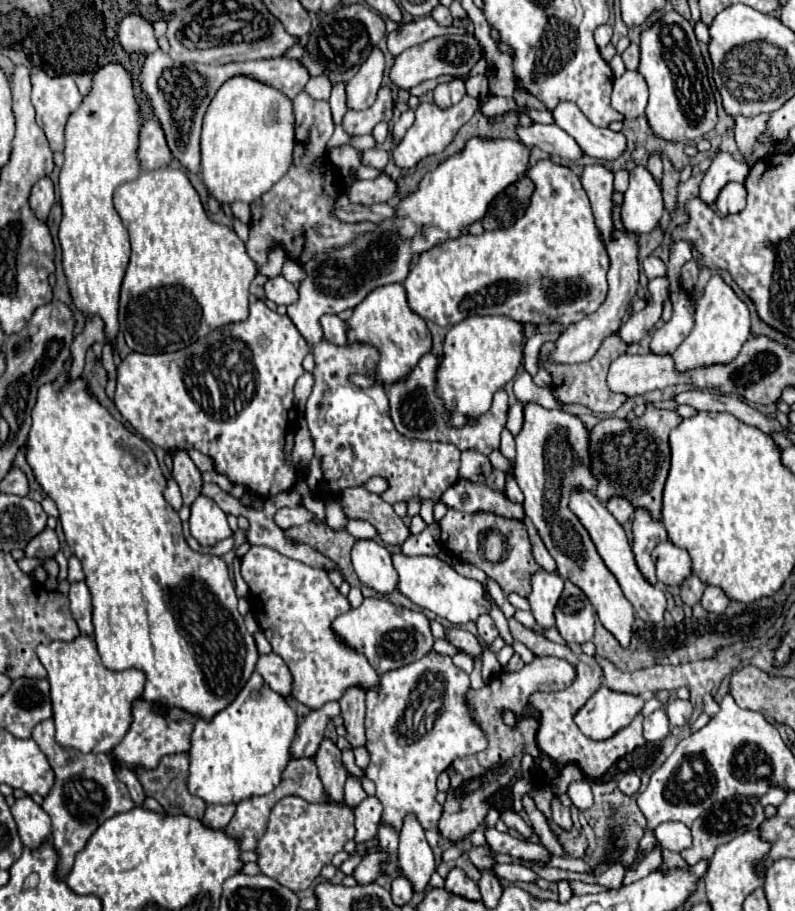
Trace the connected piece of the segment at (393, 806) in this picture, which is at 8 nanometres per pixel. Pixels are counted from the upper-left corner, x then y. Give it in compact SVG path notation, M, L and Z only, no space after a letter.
M429 651L423 659L385 673L381 677L381 685L367 693L365 747L369 751L371 761L365 775L375 783L375 797L383 805L381 825L391 825L397 833L401 833L405 817L415 815L423 829L437 827L437 821L441 817L441 805L435 801L437 775L445 771L459 755L471 755L485 749L485 735L481 733L481 729L477 729L477 725L473 725L465 707L465 689L469 689L469 675L455 667L451 657Z

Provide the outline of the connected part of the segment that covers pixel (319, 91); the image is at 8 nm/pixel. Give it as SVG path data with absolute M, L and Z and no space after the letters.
M313 77L313 79L307 83L305 93L309 93L313 99L323 99L323 101L327 101L327 99L329 99L329 93L331 93L331 85L329 85L329 81L325 81L325 77Z

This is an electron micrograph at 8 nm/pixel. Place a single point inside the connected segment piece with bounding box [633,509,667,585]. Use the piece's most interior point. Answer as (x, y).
(647, 533)

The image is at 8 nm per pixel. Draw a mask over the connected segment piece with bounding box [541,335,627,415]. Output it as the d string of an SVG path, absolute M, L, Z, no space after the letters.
M611 335L607 337L603 343L601 343L601 349L595 353L593 359L585 361L585 363L575 363L575 365L553 365L549 361L545 361L545 357L549 355L549 349L553 349L553 343L545 343L541 347L541 355L543 355L543 367L551 371L553 375L553 395L557 397L557 401L561 403L579 403L579 405L585 405L589 407L591 411L595 413L607 413L607 415L613 415L625 401L627 397L621 395L621 393L613 393L609 391L607 383L605 383L605 377L607 377L607 369L611 365L611 361L615 361L619 355L623 355L627 351L627 345L617 337L617 335Z

